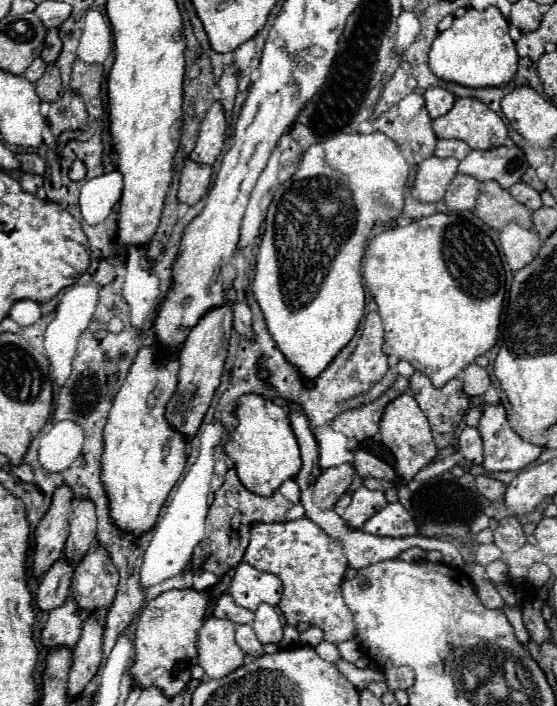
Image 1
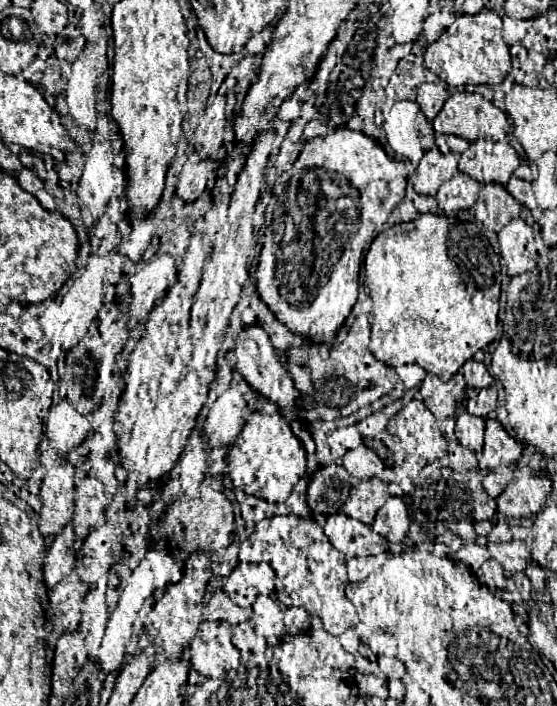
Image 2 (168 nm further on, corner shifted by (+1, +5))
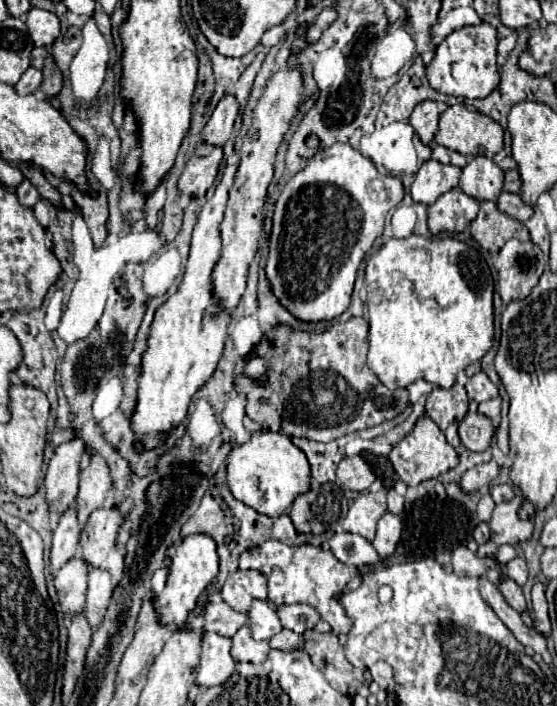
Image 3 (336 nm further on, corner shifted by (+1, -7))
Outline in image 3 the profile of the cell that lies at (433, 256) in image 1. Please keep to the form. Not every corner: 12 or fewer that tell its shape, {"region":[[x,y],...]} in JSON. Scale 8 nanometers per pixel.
{"region":[[453,238],[365,272],[367,366],[451,388],[493,346],[493,278]]}

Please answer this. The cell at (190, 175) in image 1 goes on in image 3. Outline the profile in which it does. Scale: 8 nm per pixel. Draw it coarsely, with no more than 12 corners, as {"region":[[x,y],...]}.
{"region":[[201,142],[185,164],[179,190],[193,198],[217,178],[221,146]]}

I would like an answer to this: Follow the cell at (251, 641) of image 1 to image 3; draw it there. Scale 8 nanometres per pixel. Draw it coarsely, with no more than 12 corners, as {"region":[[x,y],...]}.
{"region":[[247,626],[231,638],[237,662],[259,664],[269,654],[269,642],[257,642]]}

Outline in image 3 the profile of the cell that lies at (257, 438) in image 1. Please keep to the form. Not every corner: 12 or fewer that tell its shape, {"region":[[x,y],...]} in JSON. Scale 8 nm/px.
{"region":[[259,432],[227,456],[231,494],[285,514],[309,490],[307,456]]}

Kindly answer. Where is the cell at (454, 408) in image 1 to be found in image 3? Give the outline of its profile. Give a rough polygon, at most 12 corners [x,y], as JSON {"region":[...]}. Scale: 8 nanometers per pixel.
{"region":[[461,384],[435,388],[427,396],[427,416],[447,442],[463,452],[457,436],[467,414]]}

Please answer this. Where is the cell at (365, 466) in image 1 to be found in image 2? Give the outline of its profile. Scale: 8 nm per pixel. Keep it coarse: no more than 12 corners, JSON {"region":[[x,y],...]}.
{"region":[[365,446],[347,450],[343,466],[355,478],[373,478],[381,460]]}

